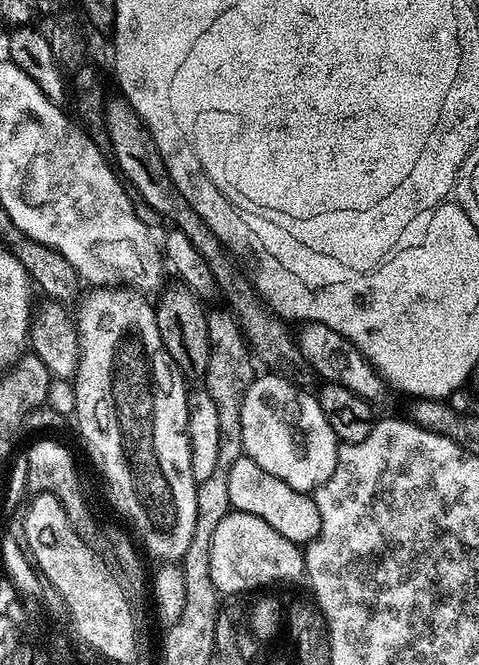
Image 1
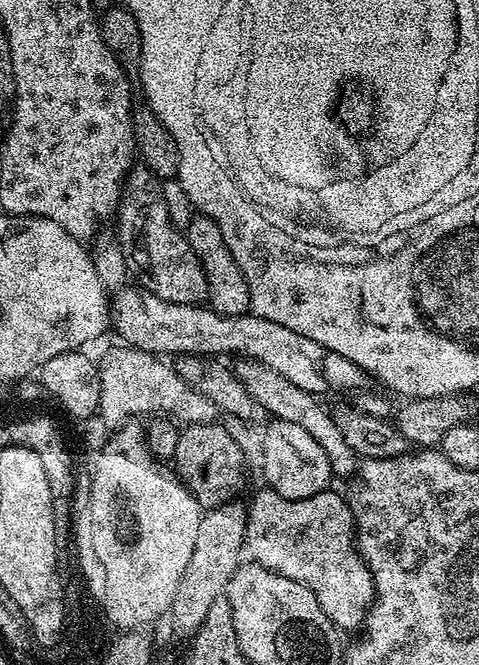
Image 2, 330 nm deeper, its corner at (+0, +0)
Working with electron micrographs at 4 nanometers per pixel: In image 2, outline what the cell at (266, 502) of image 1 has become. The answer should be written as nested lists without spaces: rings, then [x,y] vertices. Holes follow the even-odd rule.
[[[267,486],[261,487],[262,490],[253,498],[247,501],[248,521],[244,527],[244,548],[246,549],[255,563],[266,566],[270,570],[274,570],[278,574],[282,574],[286,578],[290,578],[294,582],[298,582],[302,586],[306,586],[306,590],[310,590],[310,594],[314,594],[314,598],[318,598],[318,606],[322,606],[322,610],[326,610],[326,618],[330,618],[330,622],[336,625],[341,633],[355,633],[357,629],[364,623],[364,619],[368,616],[368,610],[372,606],[372,601],[376,598],[376,587],[372,581],[370,570],[366,566],[366,562],[361,558],[360,551],[356,548],[356,523],[352,521],[352,511],[348,505],[347,499],[343,495],[340,496],[333,490],[325,490],[314,494],[310,498],[302,498],[301,500],[291,500],[290,498],[282,498],[282,494],[278,494],[274,489]]]

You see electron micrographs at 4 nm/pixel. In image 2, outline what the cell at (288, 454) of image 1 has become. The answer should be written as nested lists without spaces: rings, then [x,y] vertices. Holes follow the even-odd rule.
[[[273,419],[263,429],[264,445],[260,448],[260,460],[264,463],[267,487],[274,489],[282,498],[301,500],[325,491],[328,480],[333,479],[332,467],[326,458],[326,450],[302,426],[294,422]]]

